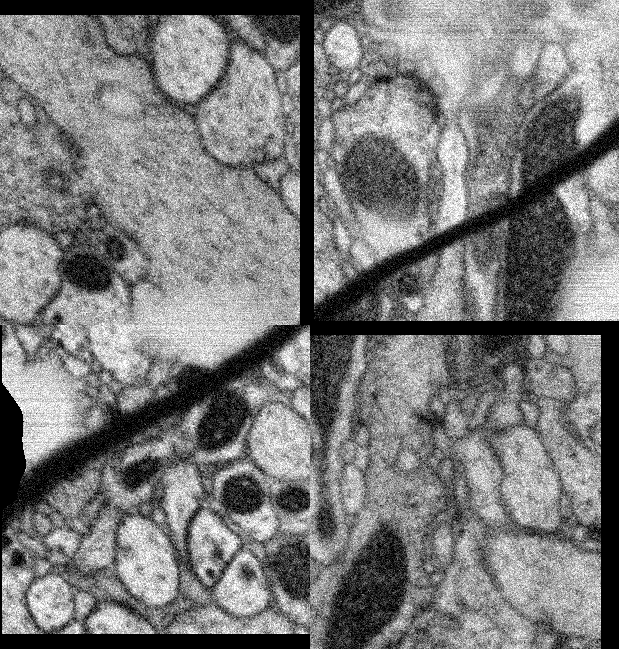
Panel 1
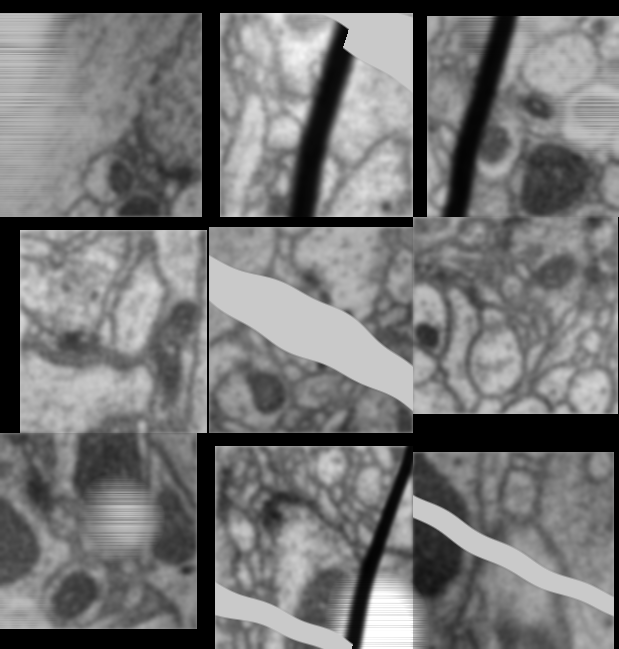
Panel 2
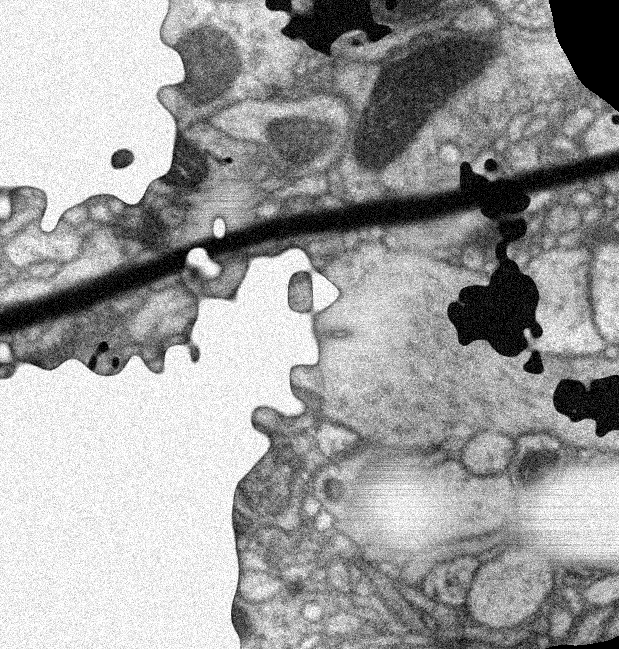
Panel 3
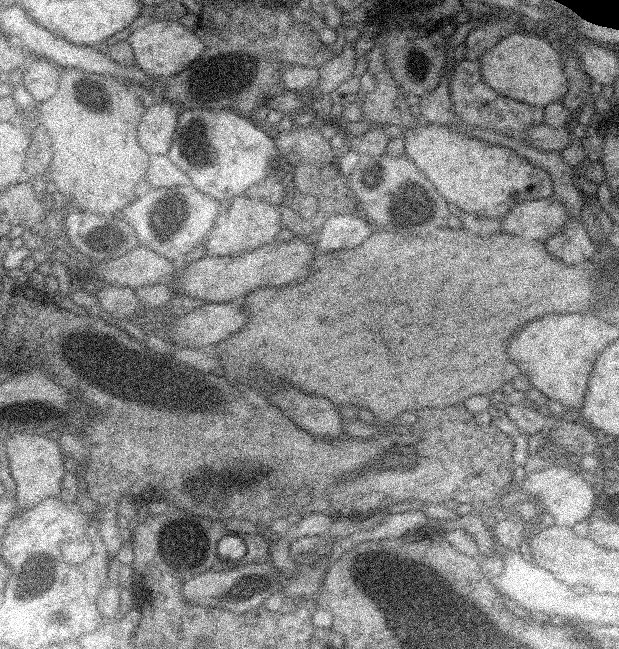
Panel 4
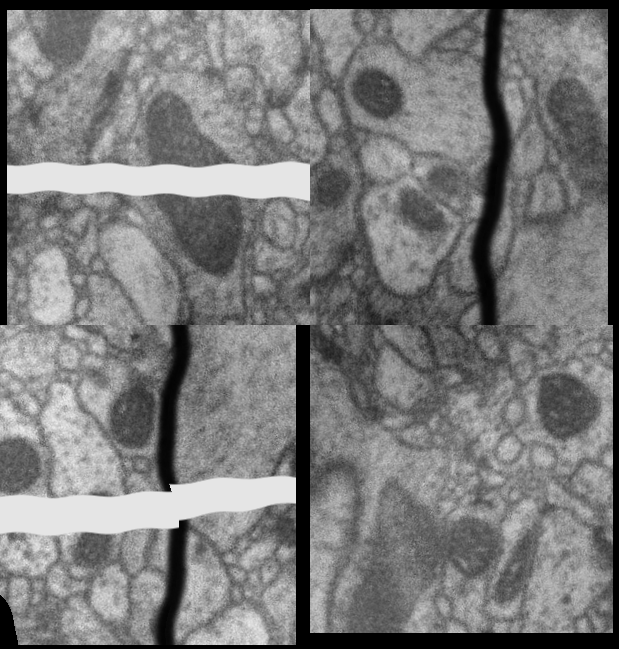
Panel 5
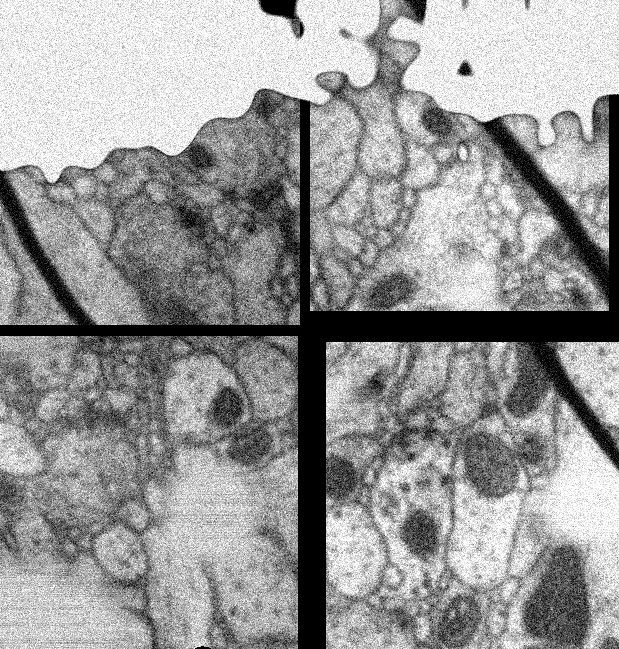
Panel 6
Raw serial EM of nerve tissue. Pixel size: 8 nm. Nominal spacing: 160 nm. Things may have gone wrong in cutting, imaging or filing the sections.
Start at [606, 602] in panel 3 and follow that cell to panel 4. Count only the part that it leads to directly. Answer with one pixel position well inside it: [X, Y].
[601, 66]

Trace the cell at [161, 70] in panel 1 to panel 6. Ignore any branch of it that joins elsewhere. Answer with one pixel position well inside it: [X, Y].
[613, 369]

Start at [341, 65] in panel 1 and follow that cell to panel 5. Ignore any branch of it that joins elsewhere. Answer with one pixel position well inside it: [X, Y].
[52, 300]

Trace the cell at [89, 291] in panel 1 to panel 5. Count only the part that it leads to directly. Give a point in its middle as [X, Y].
[89, 481]

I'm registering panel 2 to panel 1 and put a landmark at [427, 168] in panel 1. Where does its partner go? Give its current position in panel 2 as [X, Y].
[278, 585]

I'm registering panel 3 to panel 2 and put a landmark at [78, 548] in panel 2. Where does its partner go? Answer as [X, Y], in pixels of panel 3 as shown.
[228, 152]

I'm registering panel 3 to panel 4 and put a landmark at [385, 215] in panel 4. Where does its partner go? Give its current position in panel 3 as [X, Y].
[361, 452]

